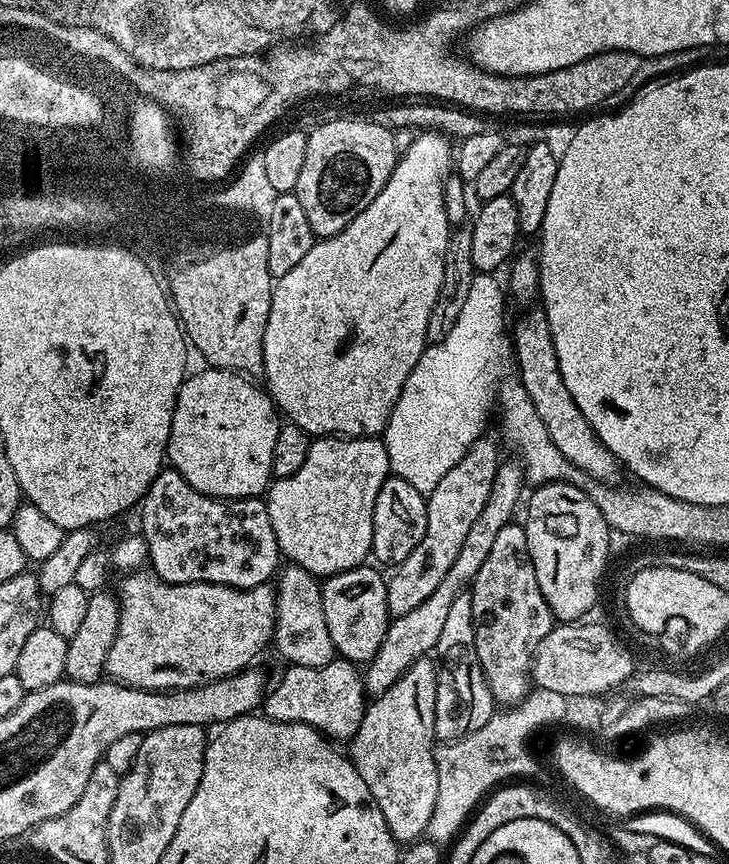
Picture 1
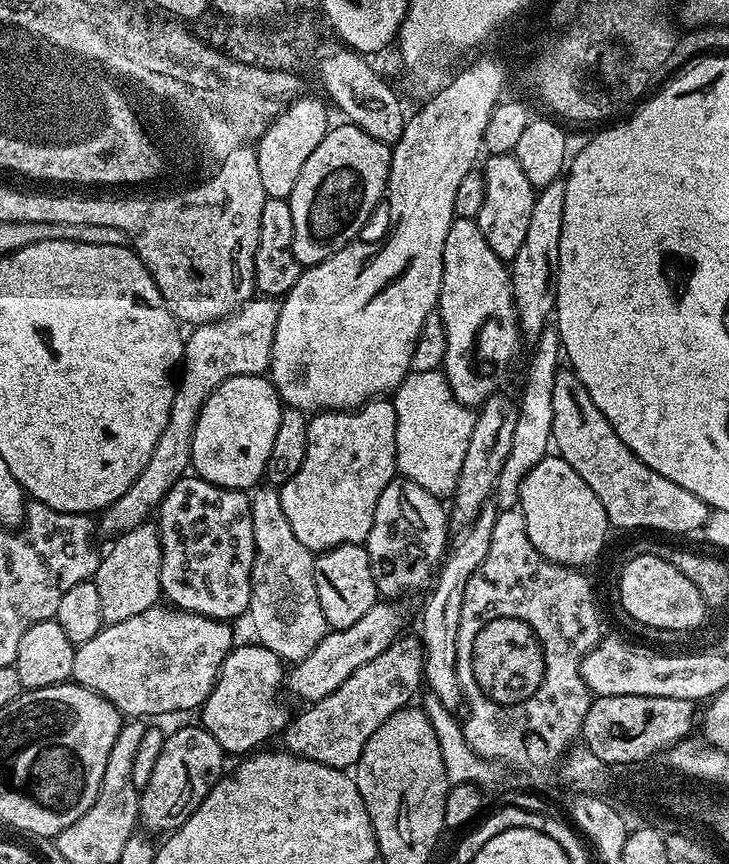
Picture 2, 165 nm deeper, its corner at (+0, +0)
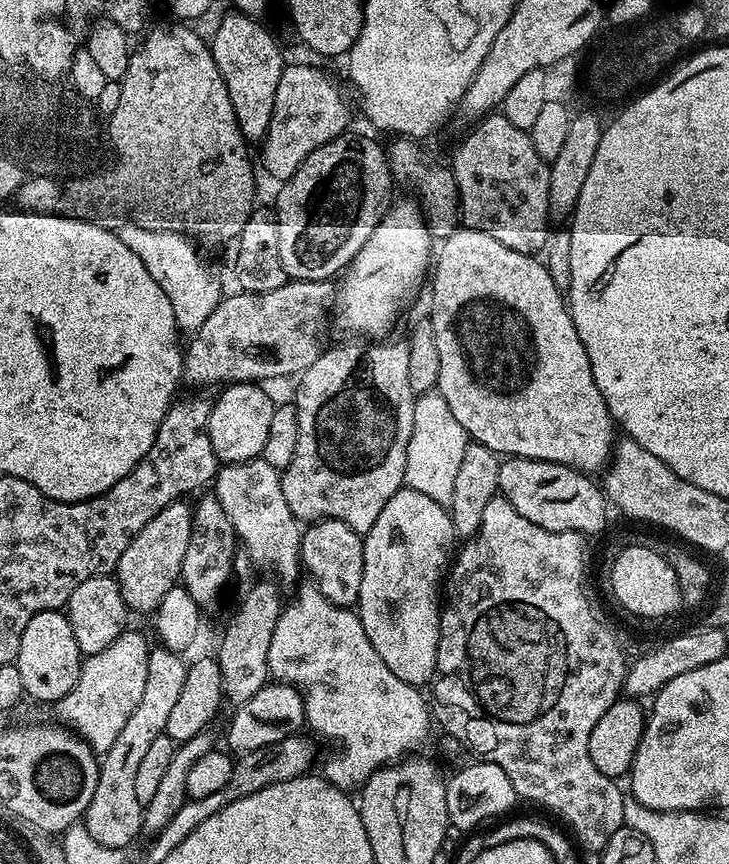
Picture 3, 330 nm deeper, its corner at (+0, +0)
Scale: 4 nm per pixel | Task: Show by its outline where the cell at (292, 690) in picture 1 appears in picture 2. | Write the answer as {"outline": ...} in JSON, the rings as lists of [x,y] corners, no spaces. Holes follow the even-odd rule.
{"outline":[[[259,642],[251,643],[237,643],[228,651],[220,667],[218,678],[214,682],[206,702],[198,712],[199,723],[210,734],[210,738],[214,738],[214,742],[218,742],[218,746],[223,752],[231,755],[233,752],[236,758],[255,753],[261,746],[267,745],[264,743],[275,734],[276,715],[280,712],[279,706],[276,705],[276,695],[279,694],[280,688],[282,692],[282,681],[286,676],[281,658],[278,654],[274,654],[274,650],[266,650],[266,646],[262,646]]]}

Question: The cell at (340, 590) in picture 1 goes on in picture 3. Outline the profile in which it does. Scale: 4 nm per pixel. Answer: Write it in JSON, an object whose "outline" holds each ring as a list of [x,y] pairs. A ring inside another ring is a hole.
{"outline":[[[318,520],[309,523],[300,537],[300,563],[311,583],[329,602],[339,608],[359,605],[364,565],[364,536],[341,520]]]}

